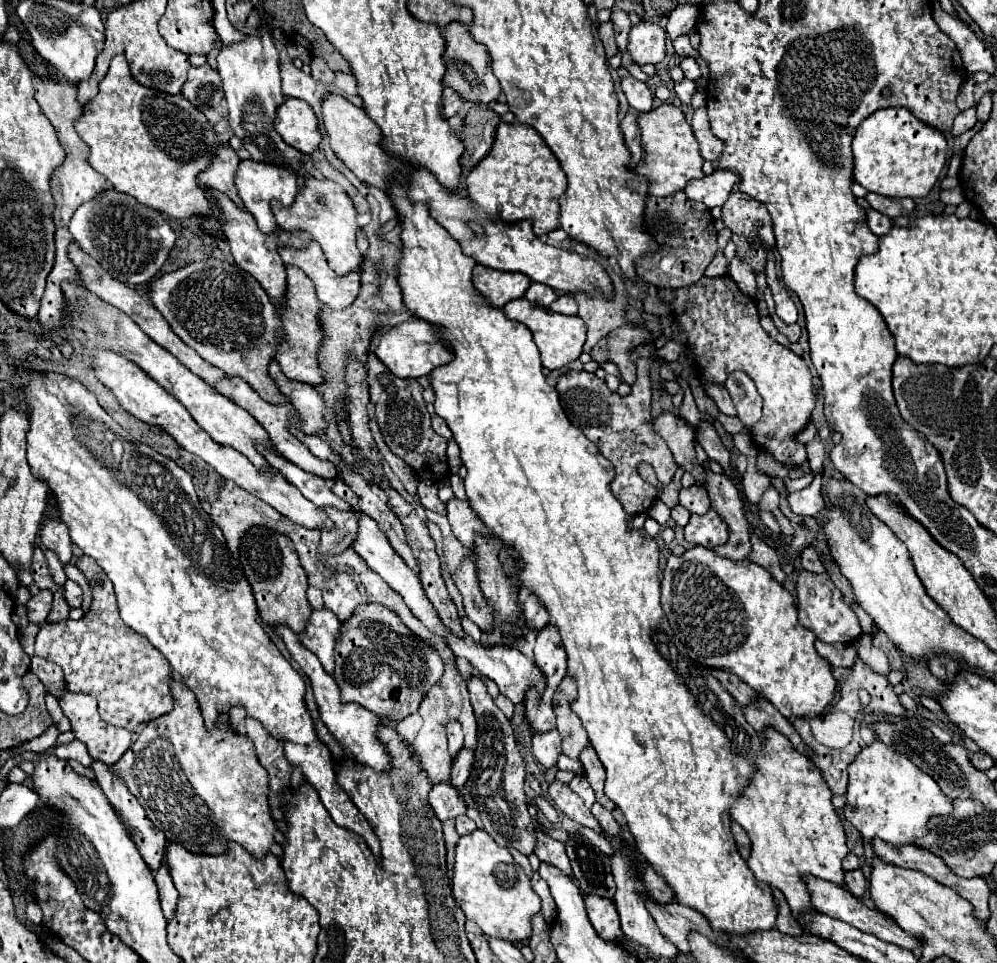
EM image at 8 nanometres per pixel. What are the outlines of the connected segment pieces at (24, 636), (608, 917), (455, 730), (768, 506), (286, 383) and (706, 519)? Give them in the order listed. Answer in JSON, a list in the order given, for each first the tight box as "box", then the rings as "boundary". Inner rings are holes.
[{"box":[21,623,39,655],"boundary":[[[31,623],[21,631],[21,645],[23,645],[23,649],[25,649],[27,655],[33,655],[33,641],[35,641],[37,631],[39,631],[39,627],[31,625]]]},{"box":[585,895,623,941],"boundary":[[[589,895],[585,899],[585,905],[587,905],[589,921],[603,941],[621,941],[623,939],[623,931],[619,929],[619,913],[611,899]]]},{"box":[447,721,463,759],"boundary":[[[457,721],[447,725],[447,737],[449,737],[449,753],[455,759],[459,749],[463,749],[463,731],[461,731],[461,725]]]},{"box":[759,487,779,511],"boundary":[[[769,487],[763,493],[763,497],[759,501],[759,509],[763,509],[763,511],[775,511],[775,509],[779,509],[779,493],[777,493],[775,487]]]},{"box":[269,361,327,437],"boundary":[[[271,361],[269,373],[275,379],[277,387],[291,399],[293,407],[299,411],[301,431],[319,433],[321,437],[325,437],[327,421],[325,421],[325,401],[323,401],[321,393],[315,387],[309,387],[305,383],[297,383],[297,381],[283,377],[283,371],[279,369],[277,361]]]},{"box":[685,509,727,549],"boundary":[[[709,509],[705,515],[691,515],[685,525],[685,539],[693,545],[715,549],[727,543],[727,525],[713,509]]]}]

